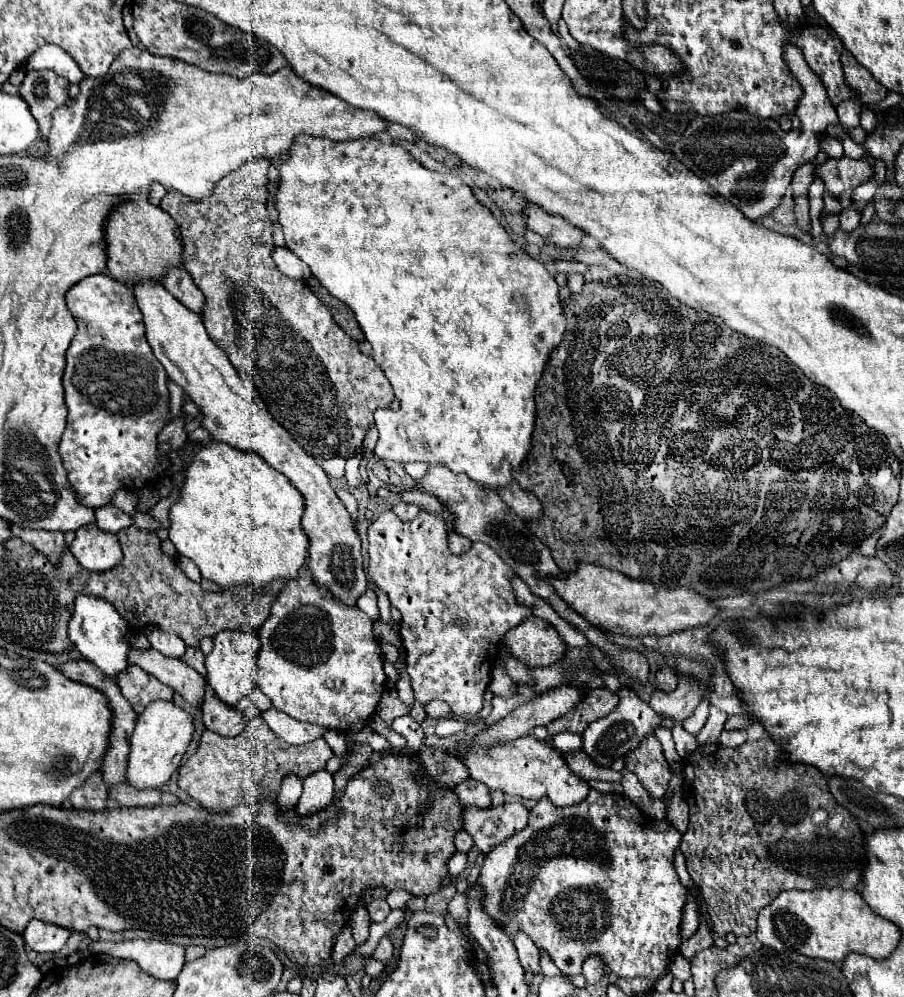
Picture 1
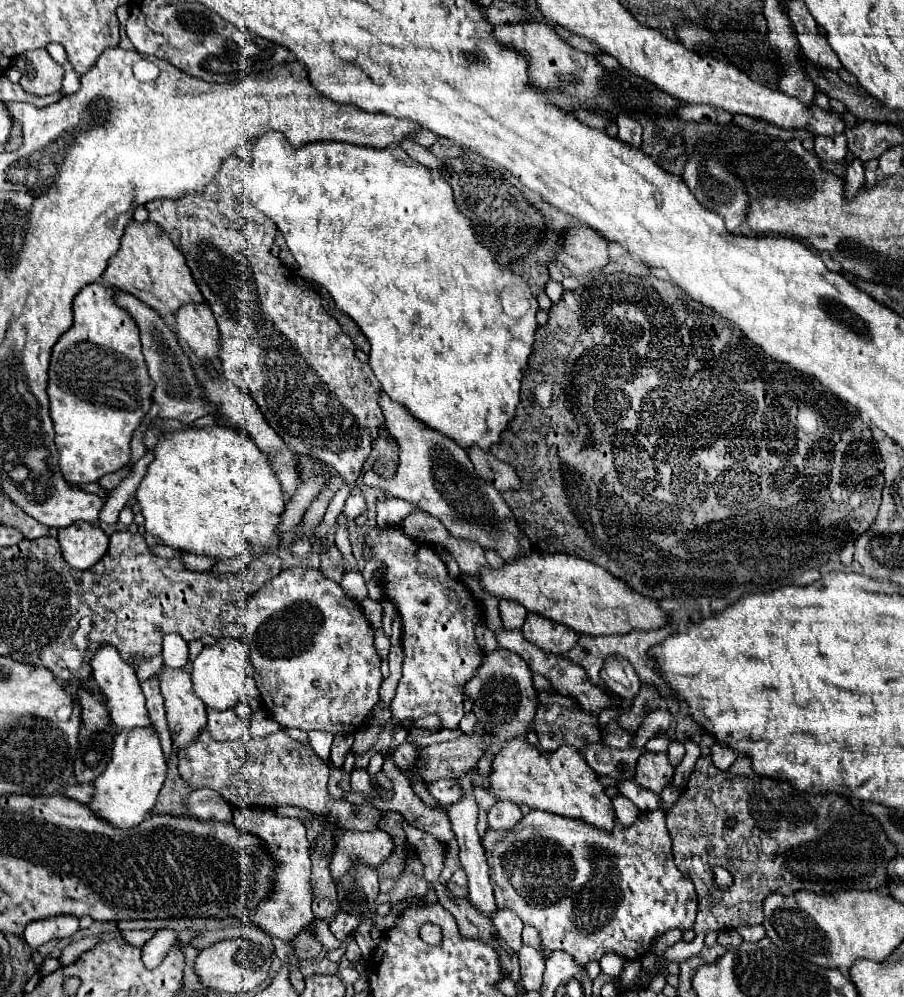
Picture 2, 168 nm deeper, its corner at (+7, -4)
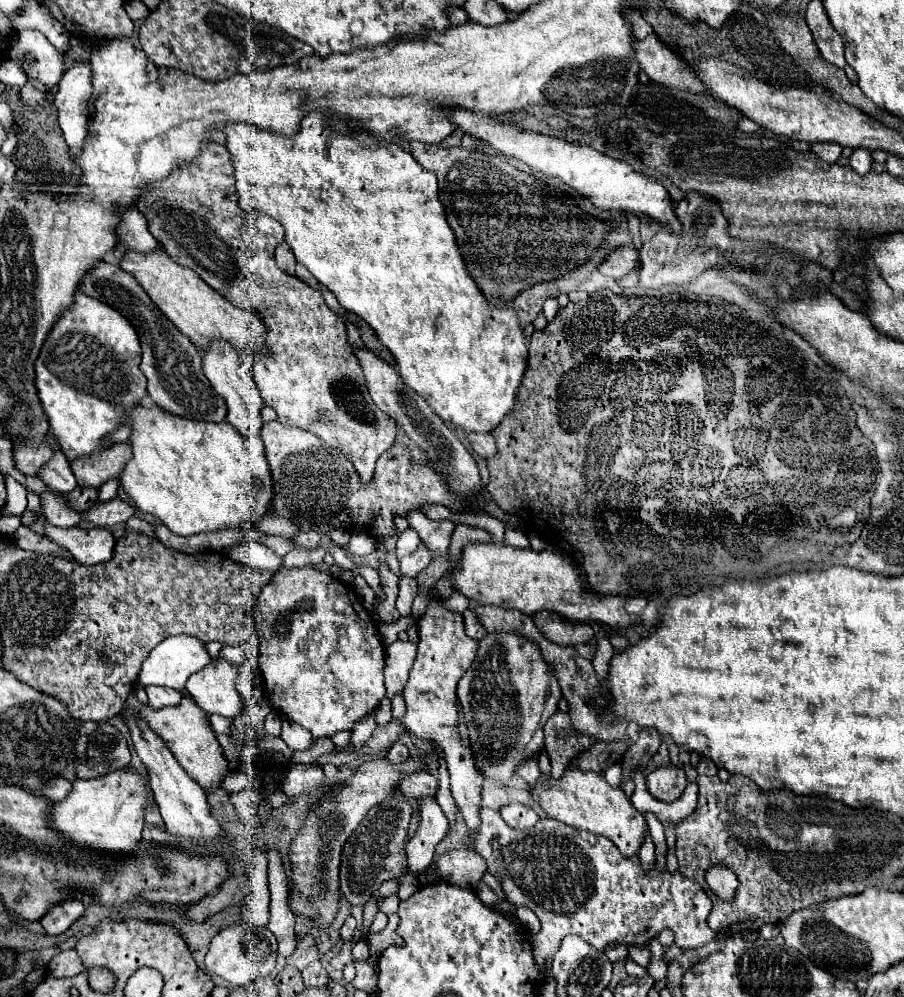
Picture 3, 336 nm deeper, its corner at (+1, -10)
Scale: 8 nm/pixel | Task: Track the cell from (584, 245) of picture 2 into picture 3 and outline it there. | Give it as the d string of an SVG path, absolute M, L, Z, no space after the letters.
M622 245L622 247L616 247L614 251L610 251L606 255L606 259L600 261L596 271L602 275L610 275L614 279L622 279L628 271L634 269L636 259L638 259L638 253L630 245Z

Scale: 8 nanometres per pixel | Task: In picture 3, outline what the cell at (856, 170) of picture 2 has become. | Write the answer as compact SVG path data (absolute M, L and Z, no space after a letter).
M854 149L852 157L850 157L850 167L852 167L858 175L870 173L870 167L872 167L870 151L868 151L868 149Z

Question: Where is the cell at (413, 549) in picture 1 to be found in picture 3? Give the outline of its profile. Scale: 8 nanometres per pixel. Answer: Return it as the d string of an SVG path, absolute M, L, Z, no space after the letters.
M438 599L430 601L424 615L418 619L418 653L414 665L410 669L410 679L404 687L404 703L406 713L400 717L400 725L424 741L436 741L448 759L450 773L450 791L460 809L468 833L476 833L480 829L480 803L482 803L482 785L486 777L478 771L476 755L470 743L460 741L458 733L458 703L456 703L456 683L466 673L466 669L474 663L478 641L470 639L464 633L464 619L460 613L448 611Z

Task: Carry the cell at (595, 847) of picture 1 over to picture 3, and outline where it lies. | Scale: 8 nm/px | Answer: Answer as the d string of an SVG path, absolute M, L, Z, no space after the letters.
M484 807L480 811L480 817L482 825L480 831L474 835L474 851L480 853L488 863L488 871L500 881L506 899L514 907L528 907L542 923L538 937L532 937L532 951L536 967L544 975L544 979L552 977L552 957L560 947L562 937L566 935L578 935L598 951L604 951L608 945L614 943L638 945L640 937L644 937L648 943L648 939L658 937L664 929L670 929L674 933L674 943L682 949L696 949L716 937L716 933L706 925L706 919L712 911L712 901L696 881L682 877L678 871L658 871L656 865L652 869L644 869L638 855L630 859L622 857L610 839L588 831L574 831L570 827L564 827L564 823L556 819L546 817L540 819L538 825L534 825L532 829L514 831L504 823L498 811Z

